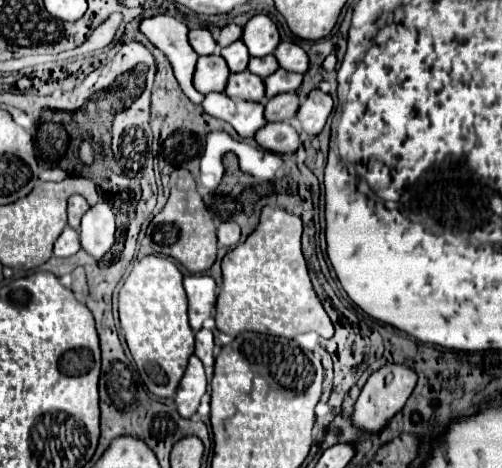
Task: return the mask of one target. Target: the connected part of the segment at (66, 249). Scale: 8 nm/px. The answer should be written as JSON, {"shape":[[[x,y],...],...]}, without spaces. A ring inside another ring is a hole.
{"shape":[[[66,227],[60,237],[54,243],[54,255],[56,257],[72,257],[74,253],[80,251],[80,239],[78,239],[78,231],[74,231],[72,227]]]}

